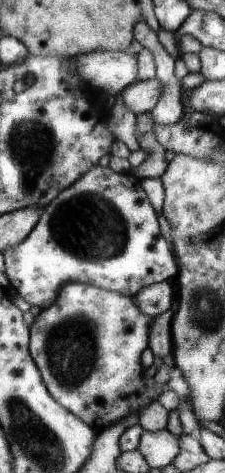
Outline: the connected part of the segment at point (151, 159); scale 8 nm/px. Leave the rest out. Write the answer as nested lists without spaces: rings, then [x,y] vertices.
[[[153,130],[141,136],[139,143],[149,152],[149,157],[137,167],[130,168],[130,172],[143,180],[164,177],[165,170],[169,165],[164,158],[167,148],[157,139]]]

